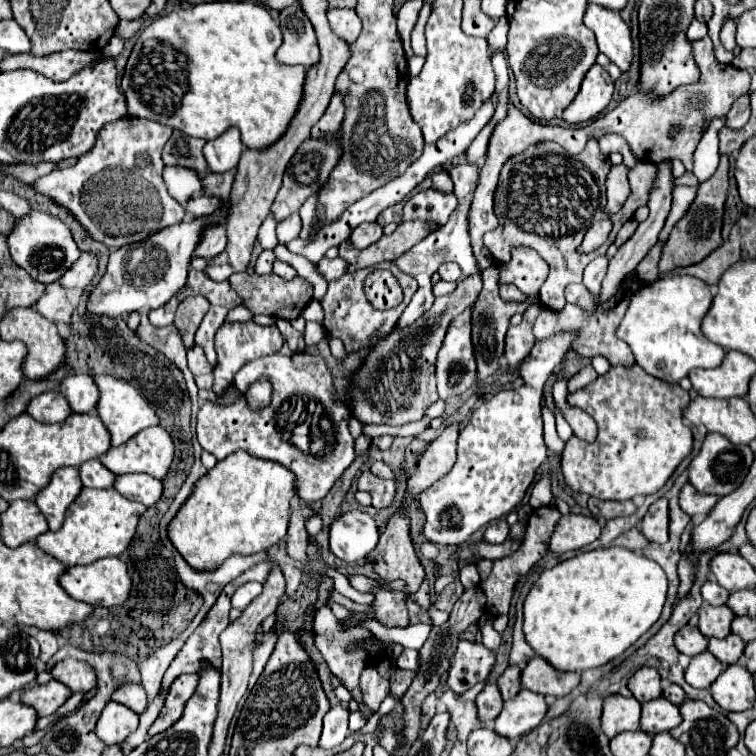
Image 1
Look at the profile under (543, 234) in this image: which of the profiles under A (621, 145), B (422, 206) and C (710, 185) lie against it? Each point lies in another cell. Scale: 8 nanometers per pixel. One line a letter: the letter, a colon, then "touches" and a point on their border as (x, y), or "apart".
A: touches (600, 149)
B: apart
C: apart

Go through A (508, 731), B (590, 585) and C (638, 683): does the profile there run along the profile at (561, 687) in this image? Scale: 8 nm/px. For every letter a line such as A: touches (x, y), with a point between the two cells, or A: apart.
A: touches (535, 692)
B: touches (556, 667)
C: apart

